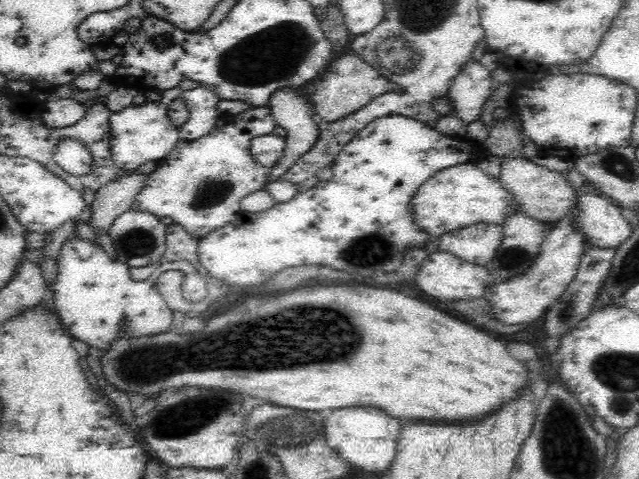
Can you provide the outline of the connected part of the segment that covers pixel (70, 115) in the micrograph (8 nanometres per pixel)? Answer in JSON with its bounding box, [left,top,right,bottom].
[41,99,86,128]

